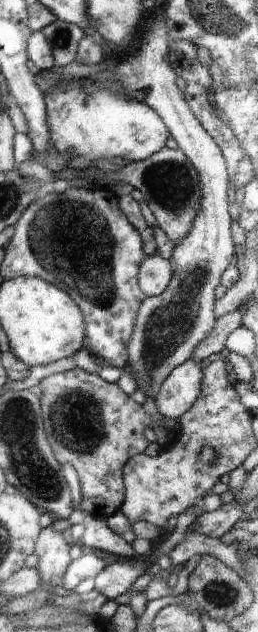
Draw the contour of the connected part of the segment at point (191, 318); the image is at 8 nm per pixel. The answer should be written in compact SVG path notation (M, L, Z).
M153 28L151 34L144 39L141 56L139 52L129 53L127 60L123 60L117 68L109 68L109 71L118 77L129 98L147 103L164 120L179 149L199 172L203 190L202 208L195 219L193 230L184 241L177 243L173 250L170 259L172 282L164 293L150 297L149 302L140 307L141 314L136 317L137 330L132 330L133 342L128 342L128 364L136 373L137 388L150 396L153 388L162 388L161 382L167 380L173 370L193 358L200 343L204 342L214 329L213 324L216 323L213 316L213 292L219 286L223 270L229 268L229 258L234 258L234 255L232 230L229 230L232 223L227 212L229 178L225 172L224 154L192 114L184 92L176 85L179 73L173 68L173 60L170 52L167 52L167 30Z

